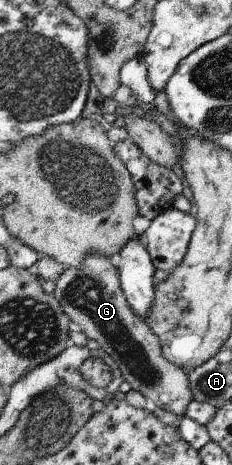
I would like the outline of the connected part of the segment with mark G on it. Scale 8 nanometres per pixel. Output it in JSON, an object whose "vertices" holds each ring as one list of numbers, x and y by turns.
{"vertices":[[92,252,78,267,66,267,56,280,53,296,60,302,64,313,80,325,80,332,87,339,94,339,119,365,123,378,130,383,132,390,144,395,151,407,165,409,180,418,193,400,188,376,181,367,163,356,157,335,129,306,113,260,105,255,96,257]]}

